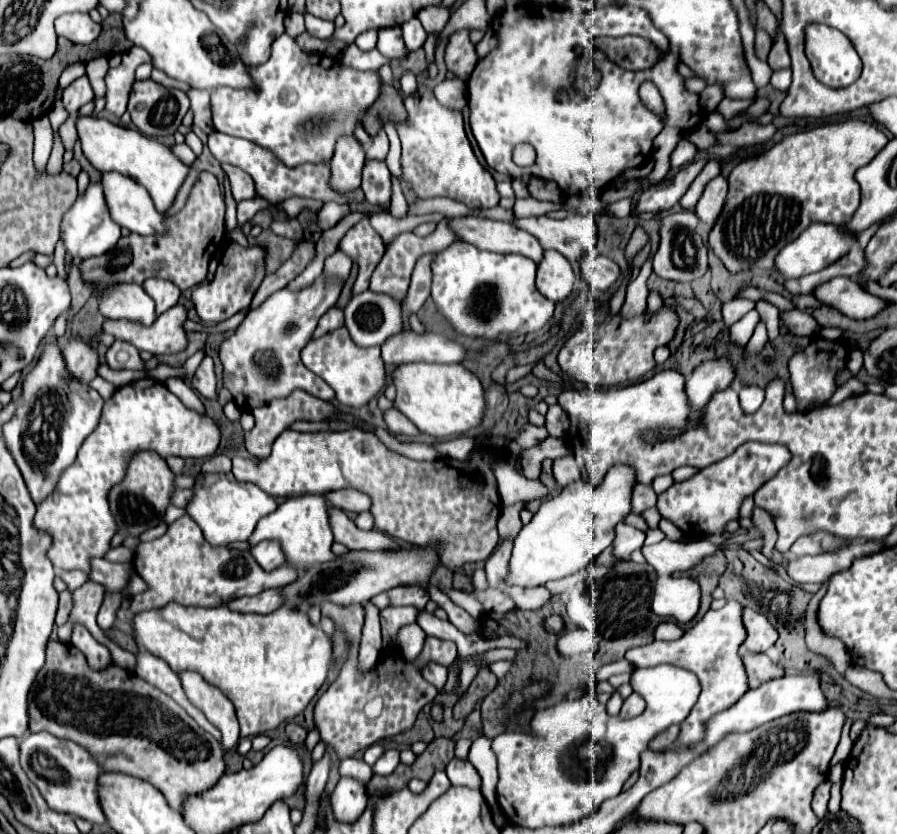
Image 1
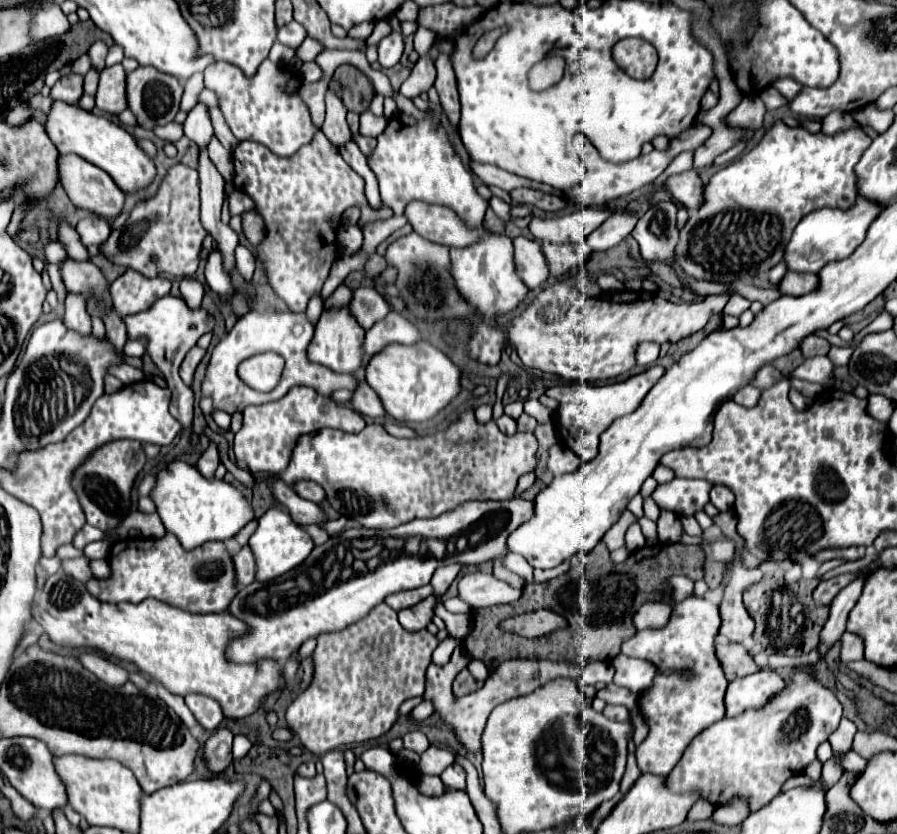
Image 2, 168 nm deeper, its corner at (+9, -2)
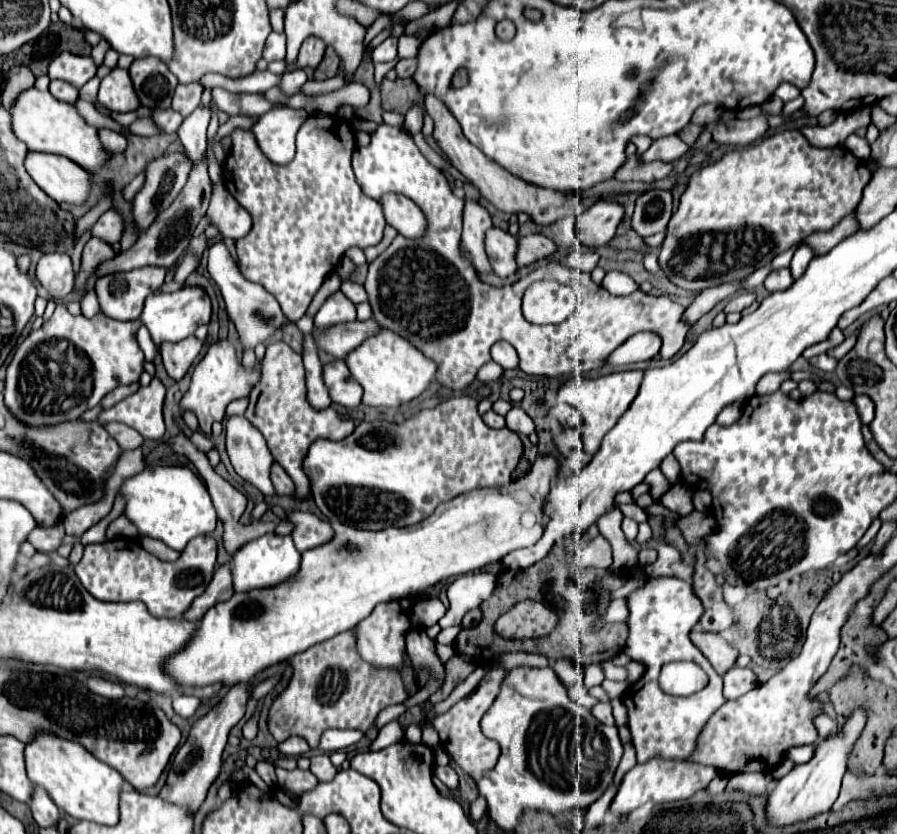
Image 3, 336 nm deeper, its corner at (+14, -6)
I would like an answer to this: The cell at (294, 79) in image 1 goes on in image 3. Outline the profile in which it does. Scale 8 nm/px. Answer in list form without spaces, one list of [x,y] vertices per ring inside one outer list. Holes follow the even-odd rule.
[[[274,107],[266,115],[260,115],[250,131],[254,133],[262,153],[272,163],[286,165],[294,159],[294,153],[296,153],[294,139],[296,139],[298,127],[302,127],[306,117],[308,117],[306,111]]]

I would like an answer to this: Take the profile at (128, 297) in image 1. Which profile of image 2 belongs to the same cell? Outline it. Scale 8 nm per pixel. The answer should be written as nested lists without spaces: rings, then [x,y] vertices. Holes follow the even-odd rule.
[[[63,259],[59,263],[59,273],[61,279],[67,287],[67,291],[75,291],[81,293],[85,291],[89,285],[97,287],[97,289],[105,289],[107,295],[107,279],[103,277],[103,273],[91,263],[91,261],[75,261],[75,259]]]

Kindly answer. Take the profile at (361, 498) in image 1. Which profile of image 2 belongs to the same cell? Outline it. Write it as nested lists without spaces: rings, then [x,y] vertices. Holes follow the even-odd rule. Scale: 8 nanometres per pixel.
[[[297,481],[297,483],[293,485],[293,489],[295,489],[295,493],[299,493],[303,499],[313,501],[313,503],[319,503],[319,501],[325,499],[325,491],[323,491],[317,483],[313,483],[313,481]]]

